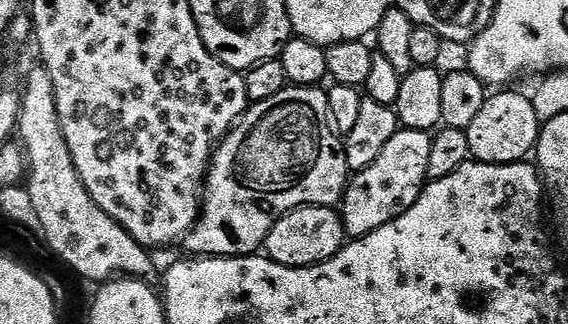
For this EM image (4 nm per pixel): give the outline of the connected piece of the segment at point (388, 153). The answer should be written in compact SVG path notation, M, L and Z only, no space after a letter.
M399 129L396 137L384 145L380 157L368 165L368 169L353 172L342 195L340 214L347 236L351 240L362 239L368 233L388 225L400 213L404 213L420 197L428 180L428 152L432 149L432 135L429 131L408 131Z

